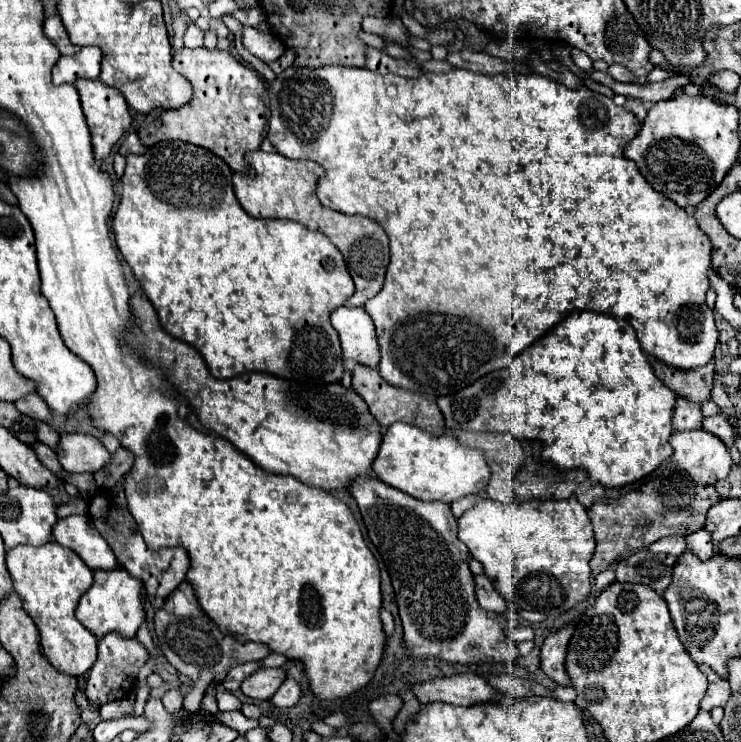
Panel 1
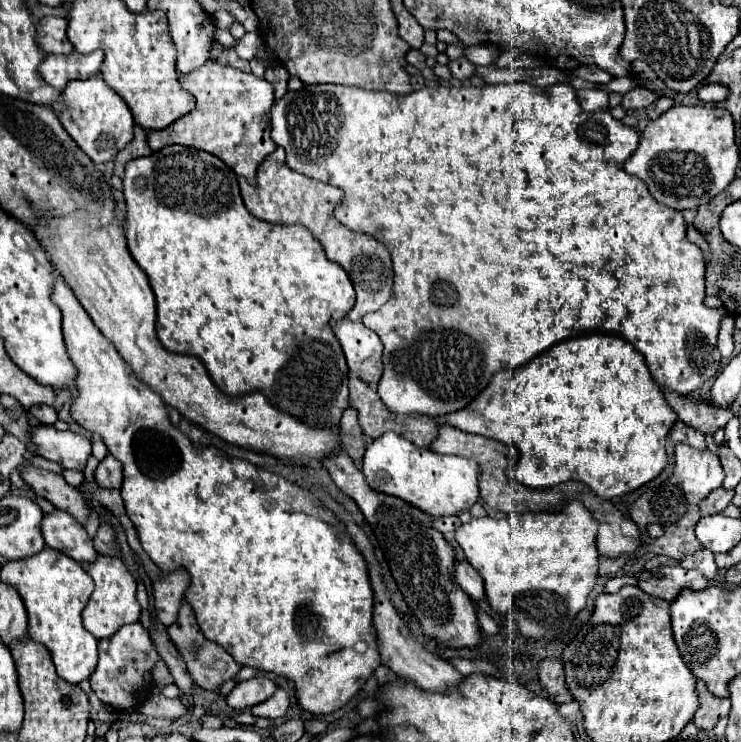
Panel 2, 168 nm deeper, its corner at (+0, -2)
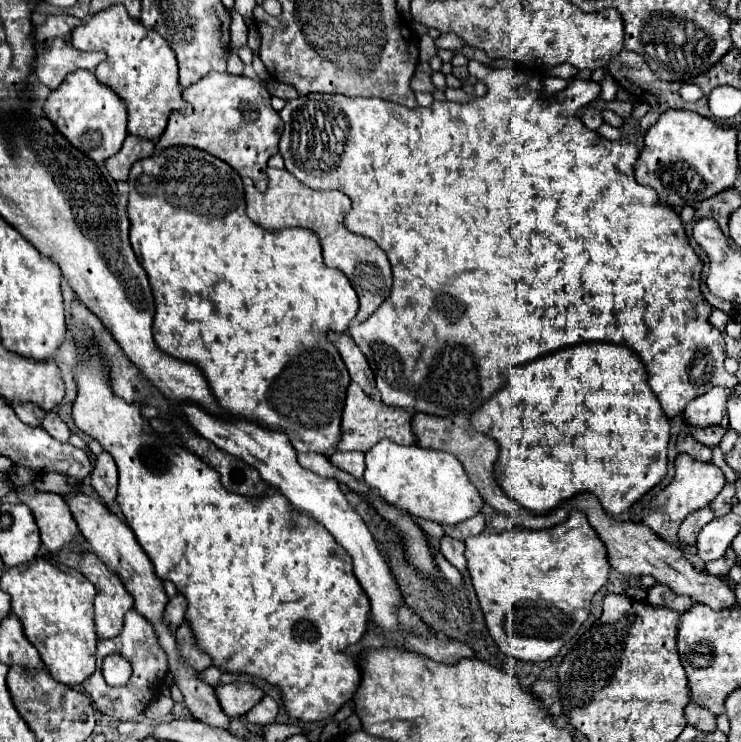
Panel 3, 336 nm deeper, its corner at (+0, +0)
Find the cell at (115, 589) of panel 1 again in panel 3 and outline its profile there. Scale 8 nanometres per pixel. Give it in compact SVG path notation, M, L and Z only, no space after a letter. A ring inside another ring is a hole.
M66 546L60 552L46 552L46 556L50 560L54 560L56 564L66 564L66 566L78 570L80 574L84 574L96 586L96 600L94 600L96 634L98 634L100 640L102 638L114 638L114 636L118 636L122 632L122 626L124 626L124 614L134 606L134 600L128 594L128 590L124 588L124 584L120 582L120 578L114 572L110 572L104 566L104 562L98 556L94 556L94 552L90 552L90 550L80 550L76 546Z

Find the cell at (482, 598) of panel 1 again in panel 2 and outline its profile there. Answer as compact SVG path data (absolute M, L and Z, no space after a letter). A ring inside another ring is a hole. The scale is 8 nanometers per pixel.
M458 562L458 564L456 564L456 580L458 580L460 588L462 588L470 598L474 598L476 602L486 600L482 578L480 578L480 574L478 574L468 562Z

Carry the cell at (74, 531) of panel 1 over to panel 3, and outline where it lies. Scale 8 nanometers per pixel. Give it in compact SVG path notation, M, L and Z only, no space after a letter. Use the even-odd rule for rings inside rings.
M28 484L28 486L20 486L18 500L32 510L40 530L42 544L50 552L58 552L70 544L76 544L78 548L84 550L90 548L88 542L78 532L72 512L68 504L62 500L62 496L52 492L38 492L34 490L32 484Z

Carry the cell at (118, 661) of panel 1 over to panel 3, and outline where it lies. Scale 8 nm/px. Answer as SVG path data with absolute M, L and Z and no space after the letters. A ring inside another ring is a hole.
M134 608L126 614L126 620L124 620L124 630L112 638L112 640L100 640L98 642L98 652L96 652L96 672L82 684L86 694L94 700L96 708L106 714L106 716L112 716L120 722L126 722L126 720L134 720L138 718L144 708L150 704L150 700L154 696L158 696L158 688L164 684L164 678L168 674L168 656L166 652L160 648L158 640L156 640L156 632L152 630L152 624L148 620L144 620ZM112 652L118 652L122 656L126 656L130 662L132 662L132 676L128 680L128 684L124 686L108 686L102 678L102 660L112 654Z

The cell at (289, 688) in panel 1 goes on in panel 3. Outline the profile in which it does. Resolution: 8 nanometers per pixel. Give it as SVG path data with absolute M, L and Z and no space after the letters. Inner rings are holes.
M264 696L248 714L248 722L252 724L258 724L258 726L266 726L266 724L272 724L276 720L276 714L278 714L278 704L270 698L270 696Z

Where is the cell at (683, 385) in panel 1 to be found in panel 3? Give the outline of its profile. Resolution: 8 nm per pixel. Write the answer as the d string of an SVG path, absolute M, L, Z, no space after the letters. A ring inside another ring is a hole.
M692 428L692 432L690 432L700 444L704 444L704 446L708 446L708 448L714 448L714 446L718 446L720 442L722 442L722 438L724 438L724 430L720 430L720 428Z

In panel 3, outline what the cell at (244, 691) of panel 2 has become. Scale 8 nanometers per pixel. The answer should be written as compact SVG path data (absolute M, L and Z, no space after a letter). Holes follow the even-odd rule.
M232 682L226 686L218 686L216 696L224 714L236 718L236 716L244 716L256 702L260 702L264 692L252 686L250 682Z

